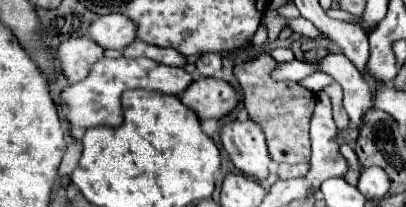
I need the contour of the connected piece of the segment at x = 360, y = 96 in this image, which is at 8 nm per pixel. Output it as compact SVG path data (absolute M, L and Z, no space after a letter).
M331 53L325 59L321 59L321 71L329 73L343 87L345 111L355 125L361 125L363 113L371 109L369 83L365 83L363 75L355 69L351 61L345 61L341 53Z

